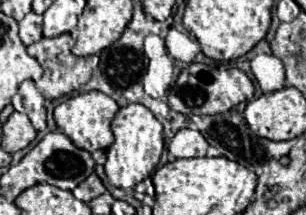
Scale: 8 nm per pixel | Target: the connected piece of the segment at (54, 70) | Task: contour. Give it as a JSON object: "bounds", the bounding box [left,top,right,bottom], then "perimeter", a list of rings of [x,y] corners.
{"bounds":[28,33,98,99],"perimeter":[[[66,33],[66,35],[58,35],[58,37],[52,37],[52,39],[46,39],[42,37],[40,41],[28,45],[28,55],[36,57],[38,63],[42,65],[44,69],[44,75],[42,79],[36,83],[36,87],[42,91],[42,95],[46,99],[58,99],[62,95],[68,95],[76,89],[80,89],[82,85],[88,83],[88,79],[92,77],[92,71],[98,67],[98,55],[90,55],[90,57],[76,57],[72,54],[72,45],[74,45],[74,39]]]}

